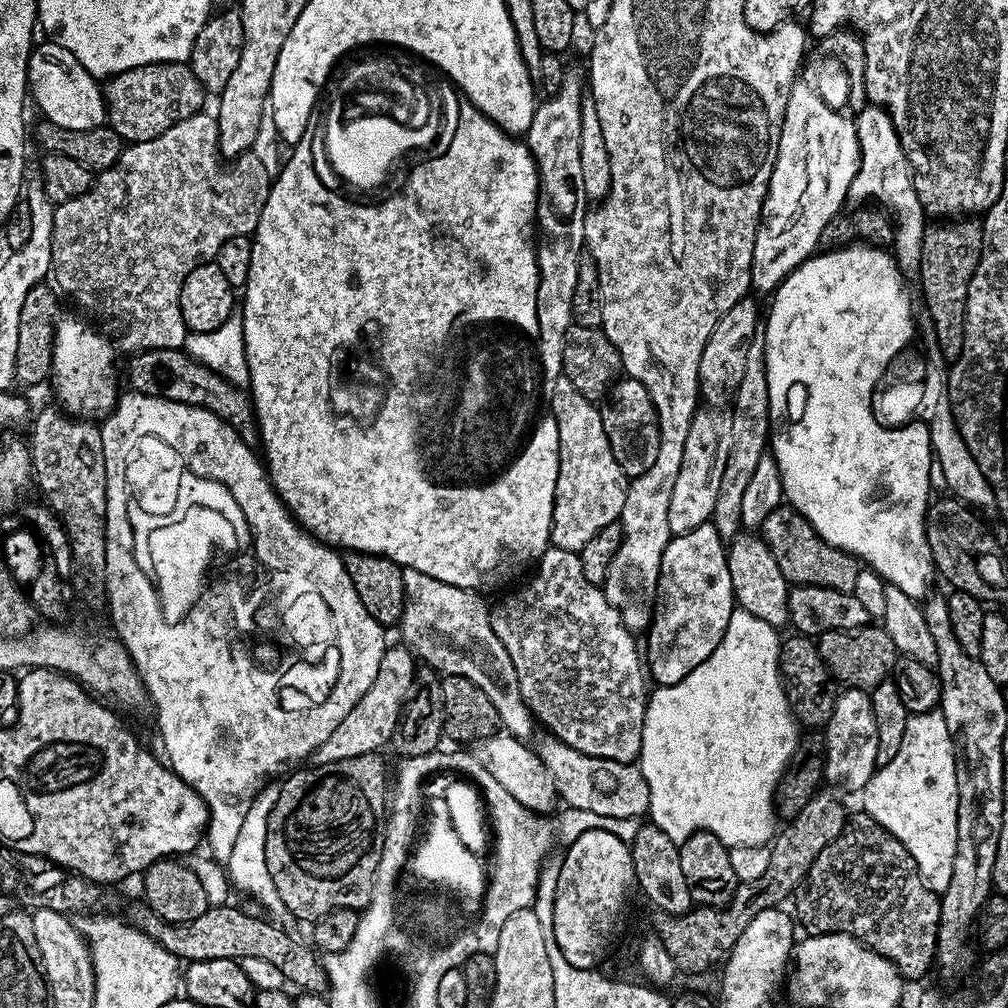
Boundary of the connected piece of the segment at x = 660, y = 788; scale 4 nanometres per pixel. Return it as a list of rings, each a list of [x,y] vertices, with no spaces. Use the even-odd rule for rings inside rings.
[[[737,607],[730,614],[730,622],[726,626],[726,634],[722,634],[722,642],[718,642],[714,654],[710,654],[710,658],[706,658],[706,662],[702,662],[702,666],[694,666],[694,670],[690,670],[690,674],[686,674],[686,678],[682,678],[682,682],[656,686],[653,687],[654,690],[651,689],[642,726],[642,746],[640,747],[638,766],[646,778],[646,786],[650,786],[650,806],[647,815],[650,817],[651,823],[656,824],[658,830],[662,830],[678,846],[695,832],[714,834],[714,838],[718,838],[728,848],[767,845],[777,831],[778,817],[774,807],[776,783],[780,781],[784,767],[788,765],[788,759],[796,749],[798,725],[795,716],[792,715],[792,706],[789,704],[788,695],[785,692],[785,681],[781,677],[782,640],[781,637],[776,636],[779,636],[777,629],[762,622],[762,618],[754,618],[754,614],[750,614],[745,608]]]

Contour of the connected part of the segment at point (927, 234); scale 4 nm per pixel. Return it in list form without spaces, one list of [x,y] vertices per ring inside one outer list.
[[[948,218],[925,227],[920,259],[920,292],[924,295],[923,311],[934,322],[934,334],[945,361],[958,358],[964,341],[966,322],[966,298],[970,290],[970,278],[982,258],[984,226],[976,218]]]

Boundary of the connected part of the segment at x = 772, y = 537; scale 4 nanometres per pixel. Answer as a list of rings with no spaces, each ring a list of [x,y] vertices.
[[[791,506],[776,508],[774,514],[770,514],[770,518],[766,518],[766,522],[760,525],[758,532],[762,539],[768,543],[770,554],[774,554],[774,562],[778,562],[778,570],[782,570],[789,585],[809,584],[810,586],[826,586],[830,590],[845,590],[844,576],[854,578],[862,570],[855,556],[827,544],[814,530],[814,526],[810,526],[810,522],[802,514],[795,512]]]

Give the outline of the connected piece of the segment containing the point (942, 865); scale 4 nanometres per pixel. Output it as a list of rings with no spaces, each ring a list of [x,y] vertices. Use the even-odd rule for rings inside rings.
[[[939,710],[918,712],[909,715],[906,722],[906,735],[902,737],[902,747],[898,749],[898,754],[894,754],[894,758],[888,764],[879,765],[878,774],[872,776],[867,786],[862,789],[863,796],[864,804],[862,804],[862,808],[870,818],[874,818],[875,821],[884,821],[884,824],[898,829],[907,838],[907,842],[910,844],[910,854],[915,854],[916,860],[924,867],[924,876],[927,880],[933,880],[936,884],[950,882],[952,863],[954,862],[954,850],[958,842],[958,782],[956,781],[956,752],[952,749],[952,735],[946,726],[946,718]]]

